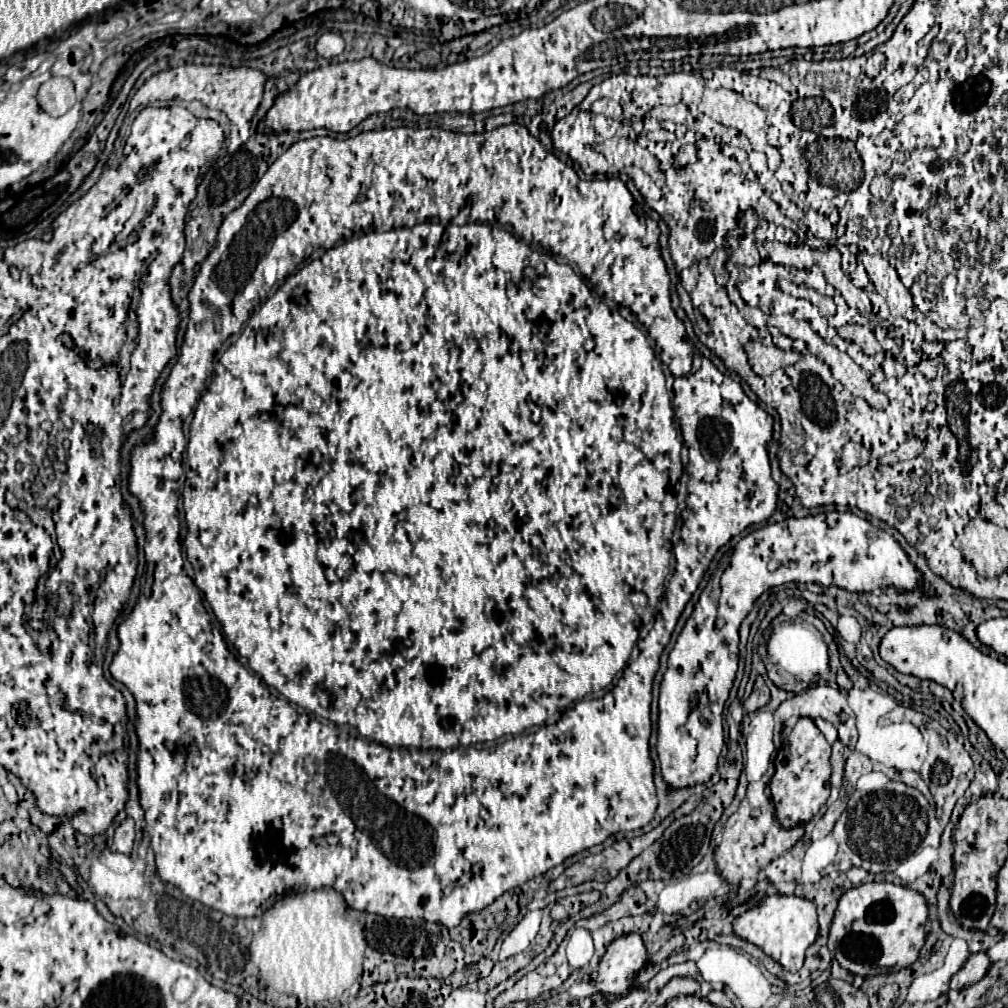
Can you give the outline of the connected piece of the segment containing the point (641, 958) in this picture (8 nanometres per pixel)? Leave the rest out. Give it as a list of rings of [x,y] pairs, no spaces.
[[[628,934],[614,940],[598,966],[596,988],[602,994],[624,996],[634,988],[638,972],[648,960],[646,948],[638,934]]]

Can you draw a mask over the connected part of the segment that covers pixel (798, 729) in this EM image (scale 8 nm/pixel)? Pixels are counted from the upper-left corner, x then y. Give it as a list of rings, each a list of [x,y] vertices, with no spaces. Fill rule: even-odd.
[[[800,718],[788,742],[780,748],[776,760],[776,774],[770,782],[776,818],[784,828],[794,828],[810,822],[830,796],[830,744],[810,718]]]

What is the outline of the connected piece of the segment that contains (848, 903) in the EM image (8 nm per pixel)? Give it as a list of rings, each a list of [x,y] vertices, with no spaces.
[[[868,882],[856,888],[850,888],[842,894],[834,922],[830,926],[828,950],[838,960],[842,968],[858,976],[876,976],[876,974],[894,974],[918,960],[918,952],[926,942],[926,922],[928,922],[928,902],[926,898],[906,886],[898,886],[892,882]]]

